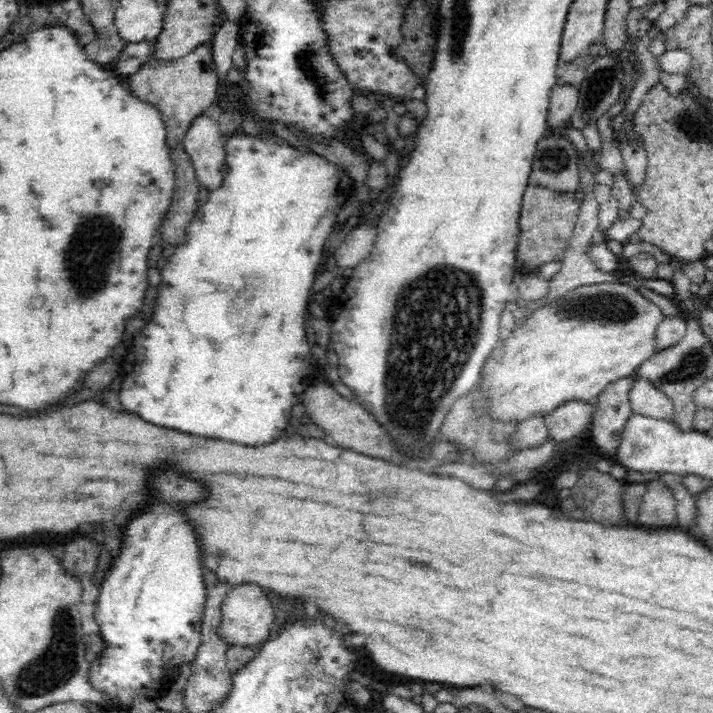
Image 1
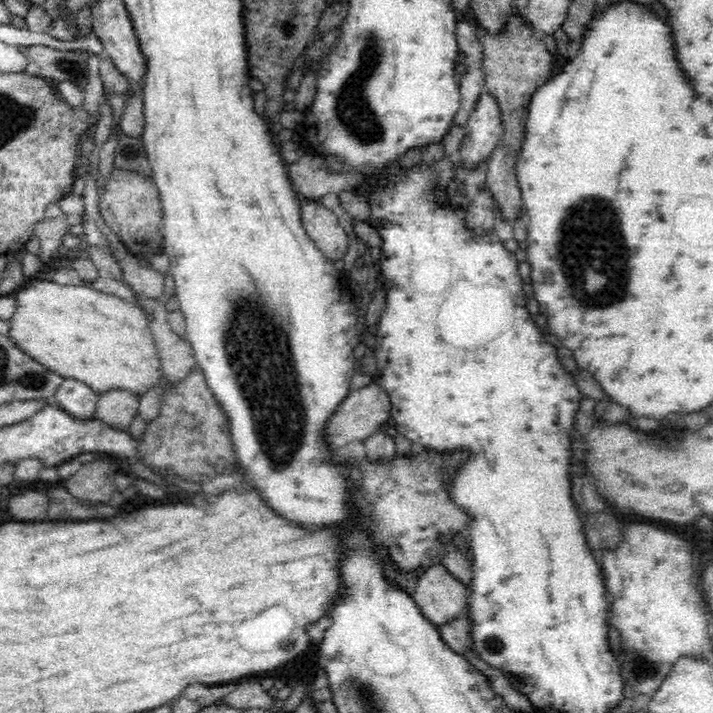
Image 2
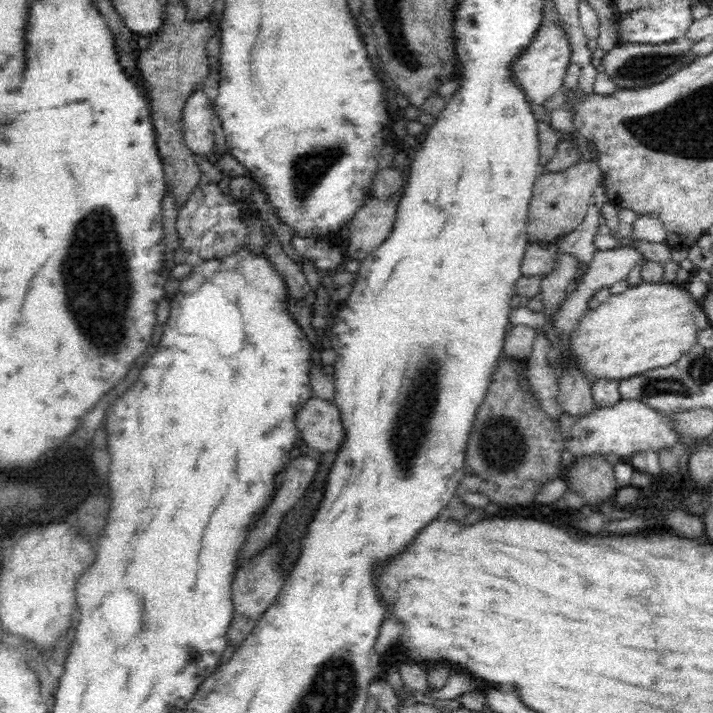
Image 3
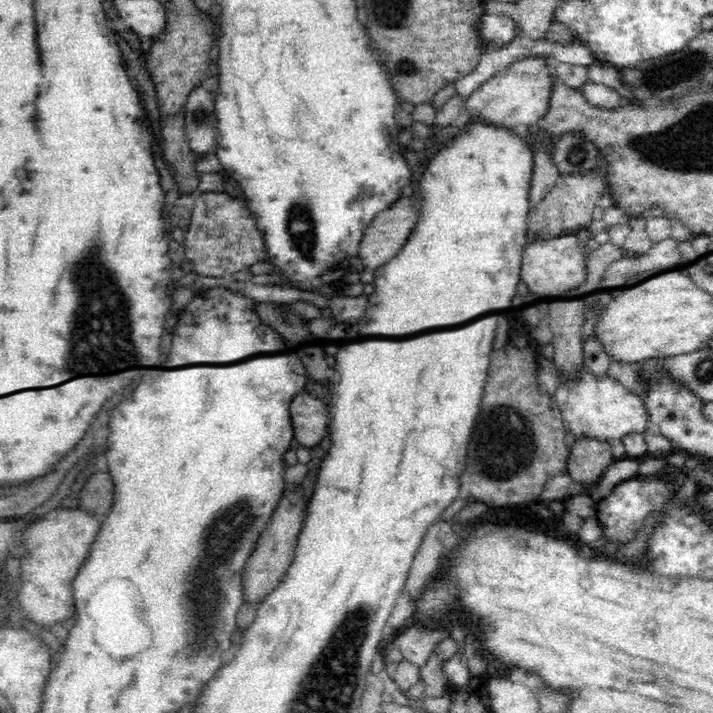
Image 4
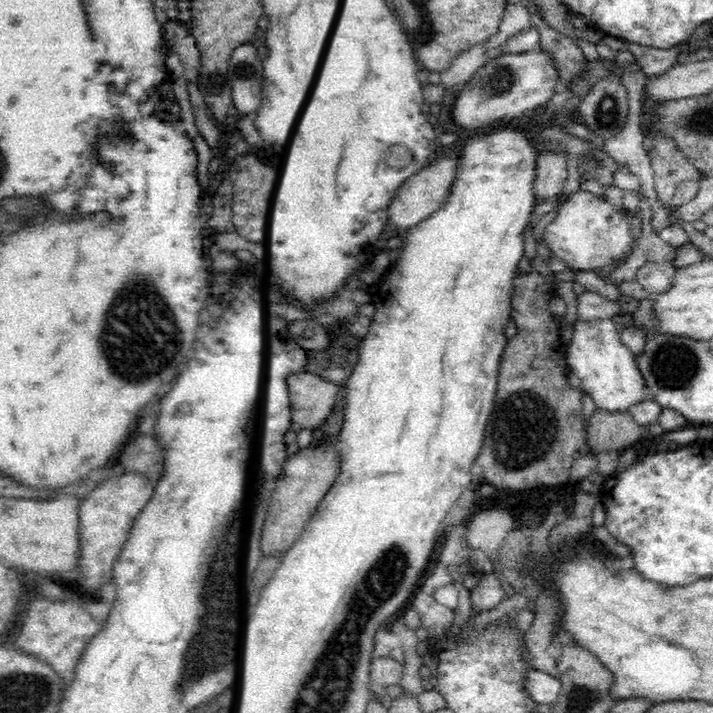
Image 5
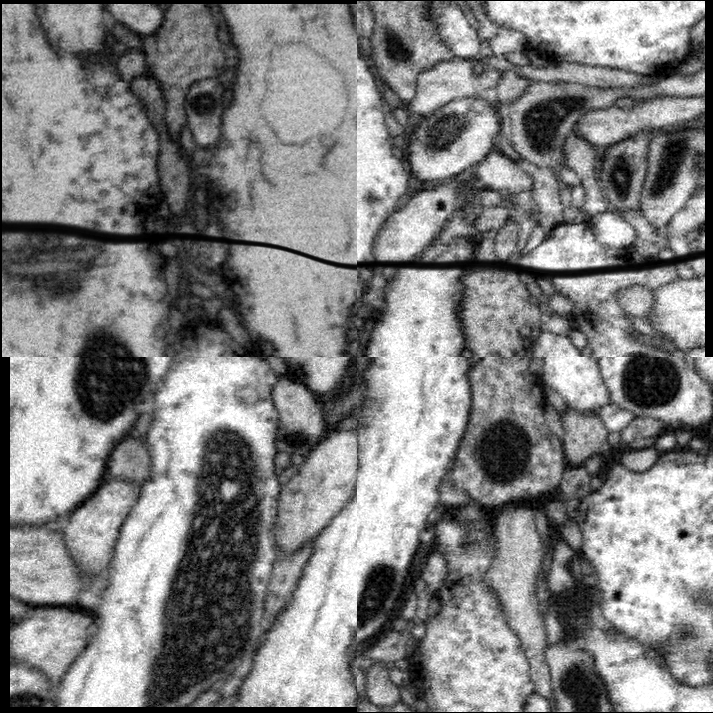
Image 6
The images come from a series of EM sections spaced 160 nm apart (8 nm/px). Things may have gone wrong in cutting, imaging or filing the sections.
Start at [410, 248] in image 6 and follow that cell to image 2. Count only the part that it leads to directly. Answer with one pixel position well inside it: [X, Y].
[321, 225]

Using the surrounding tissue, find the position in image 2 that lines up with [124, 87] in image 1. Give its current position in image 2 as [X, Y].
[561, 79]

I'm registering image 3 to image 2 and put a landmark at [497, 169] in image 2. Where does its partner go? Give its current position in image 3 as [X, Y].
[189, 176]

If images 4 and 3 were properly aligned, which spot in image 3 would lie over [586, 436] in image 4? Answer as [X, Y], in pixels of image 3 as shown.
[587, 442]

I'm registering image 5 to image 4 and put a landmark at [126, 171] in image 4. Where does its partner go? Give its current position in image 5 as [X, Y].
[165, 135]

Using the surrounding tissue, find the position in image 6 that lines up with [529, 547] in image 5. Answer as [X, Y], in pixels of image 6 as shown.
[513, 565]

